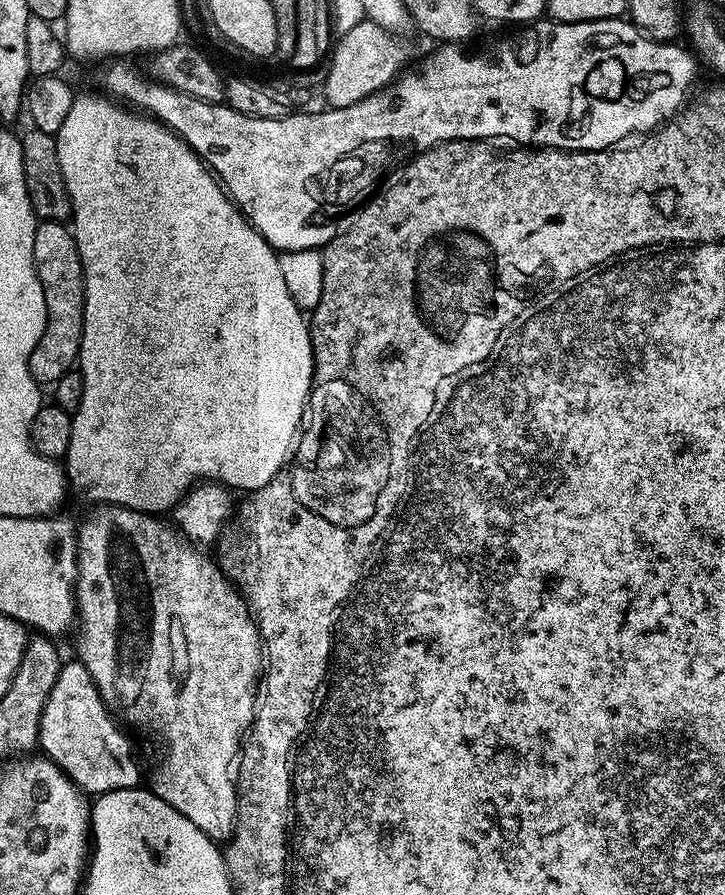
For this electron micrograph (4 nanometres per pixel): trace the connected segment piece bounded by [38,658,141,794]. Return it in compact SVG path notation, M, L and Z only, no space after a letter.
M72 658L69 664L68 661L61 663L56 691L46 700L42 710L38 744L43 755L53 760L81 792L126 792L141 783L132 746L127 736L116 727L117 721L104 705L90 670L86 670L76 658Z

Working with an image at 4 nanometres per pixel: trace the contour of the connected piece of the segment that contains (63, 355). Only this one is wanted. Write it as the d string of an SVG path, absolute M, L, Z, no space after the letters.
M45 220L37 223L34 234L34 262L46 298L46 326L38 346L30 354L28 369L41 386L55 385L67 372L73 371L80 354L84 333L84 271L76 249L75 235L64 222Z

